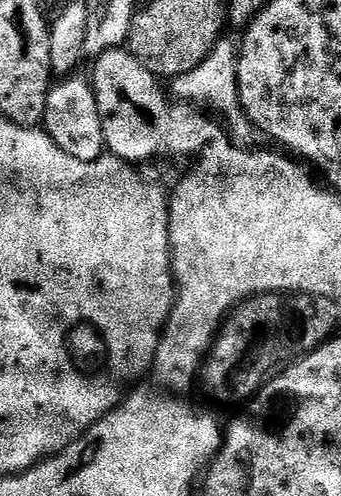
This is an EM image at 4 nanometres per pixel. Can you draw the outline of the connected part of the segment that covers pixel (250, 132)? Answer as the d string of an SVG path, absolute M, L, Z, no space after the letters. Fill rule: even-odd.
M228 37L221 38L215 49L206 57L206 61L202 61L202 65L198 65L198 69L190 69L190 73L182 73L176 79L171 80L170 91L172 87L173 92L171 91L171 94L177 100L191 101L212 113L221 111L236 126L235 142L241 148L248 149L259 144L256 142L262 139L262 132L246 118L244 110L240 107L240 90L236 84L238 81L237 58L237 44L235 42L231 43Z

